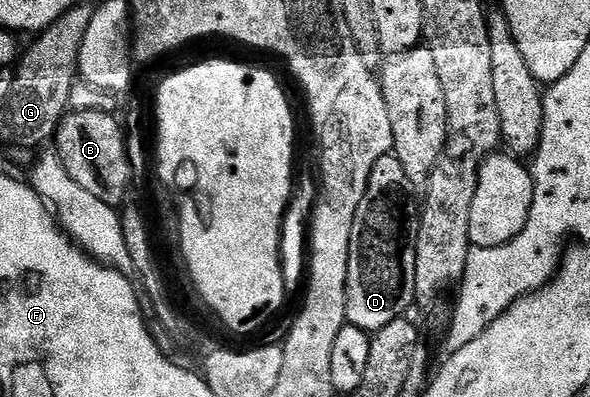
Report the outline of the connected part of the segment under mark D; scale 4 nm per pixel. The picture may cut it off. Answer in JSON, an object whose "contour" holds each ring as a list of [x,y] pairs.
{"contour":[[[395,156],[383,157],[373,167],[361,207],[353,215],[353,235],[349,239],[349,267],[347,268],[347,324],[363,329],[369,335],[381,331],[388,323],[404,316],[410,305],[416,304],[415,276],[417,255],[415,235],[417,232],[417,205],[411,202],[413,186],[405,175],[405,167]]]}

